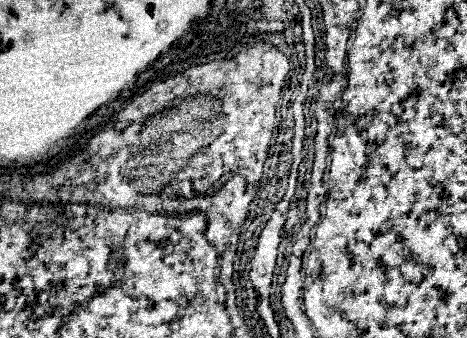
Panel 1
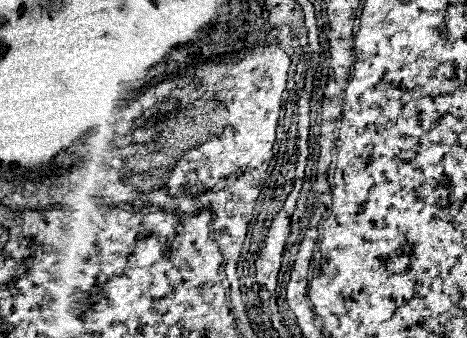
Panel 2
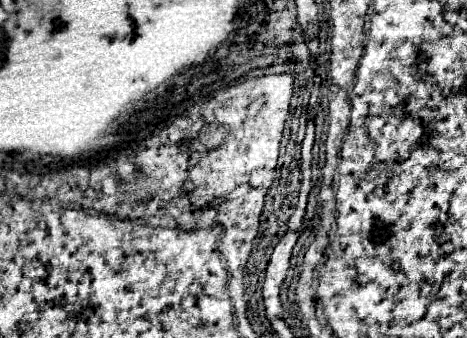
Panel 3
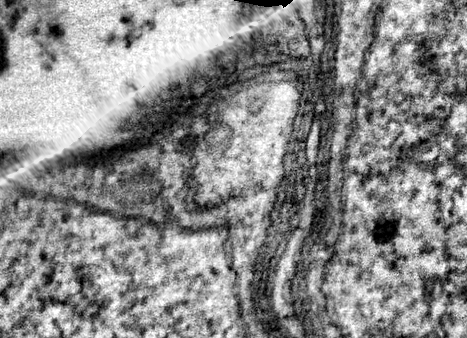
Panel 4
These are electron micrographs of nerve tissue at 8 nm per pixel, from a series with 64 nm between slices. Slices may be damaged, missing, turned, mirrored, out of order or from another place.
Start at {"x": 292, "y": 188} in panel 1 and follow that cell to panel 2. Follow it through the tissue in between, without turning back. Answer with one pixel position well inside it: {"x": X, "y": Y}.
{"x": 268, "y": 267}

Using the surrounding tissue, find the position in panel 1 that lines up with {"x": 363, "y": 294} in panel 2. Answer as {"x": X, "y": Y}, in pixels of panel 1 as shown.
{"x": 361, "y": 300}

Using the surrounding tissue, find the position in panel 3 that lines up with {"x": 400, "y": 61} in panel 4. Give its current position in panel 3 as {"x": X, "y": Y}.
{"x": 396, "y": 64}

